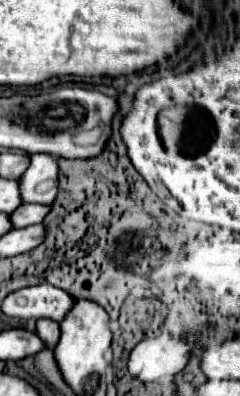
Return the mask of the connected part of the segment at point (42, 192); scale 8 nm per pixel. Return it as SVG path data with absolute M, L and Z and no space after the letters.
M32 155L32 163L20 177L20 193L24 203L54 203L58 195L58 159L54 155Z

